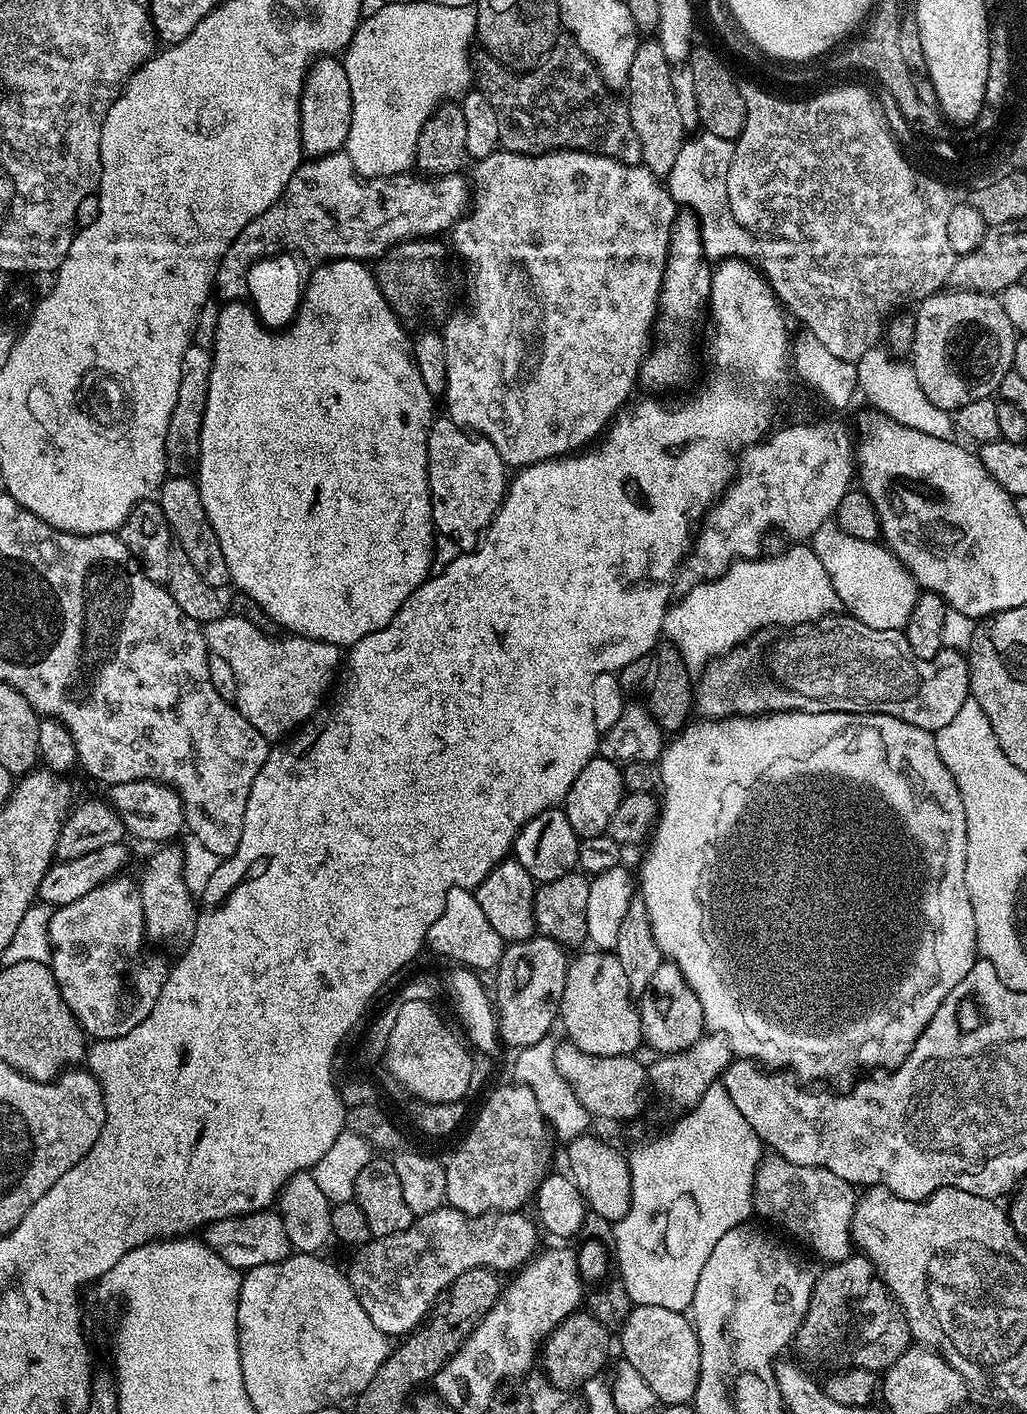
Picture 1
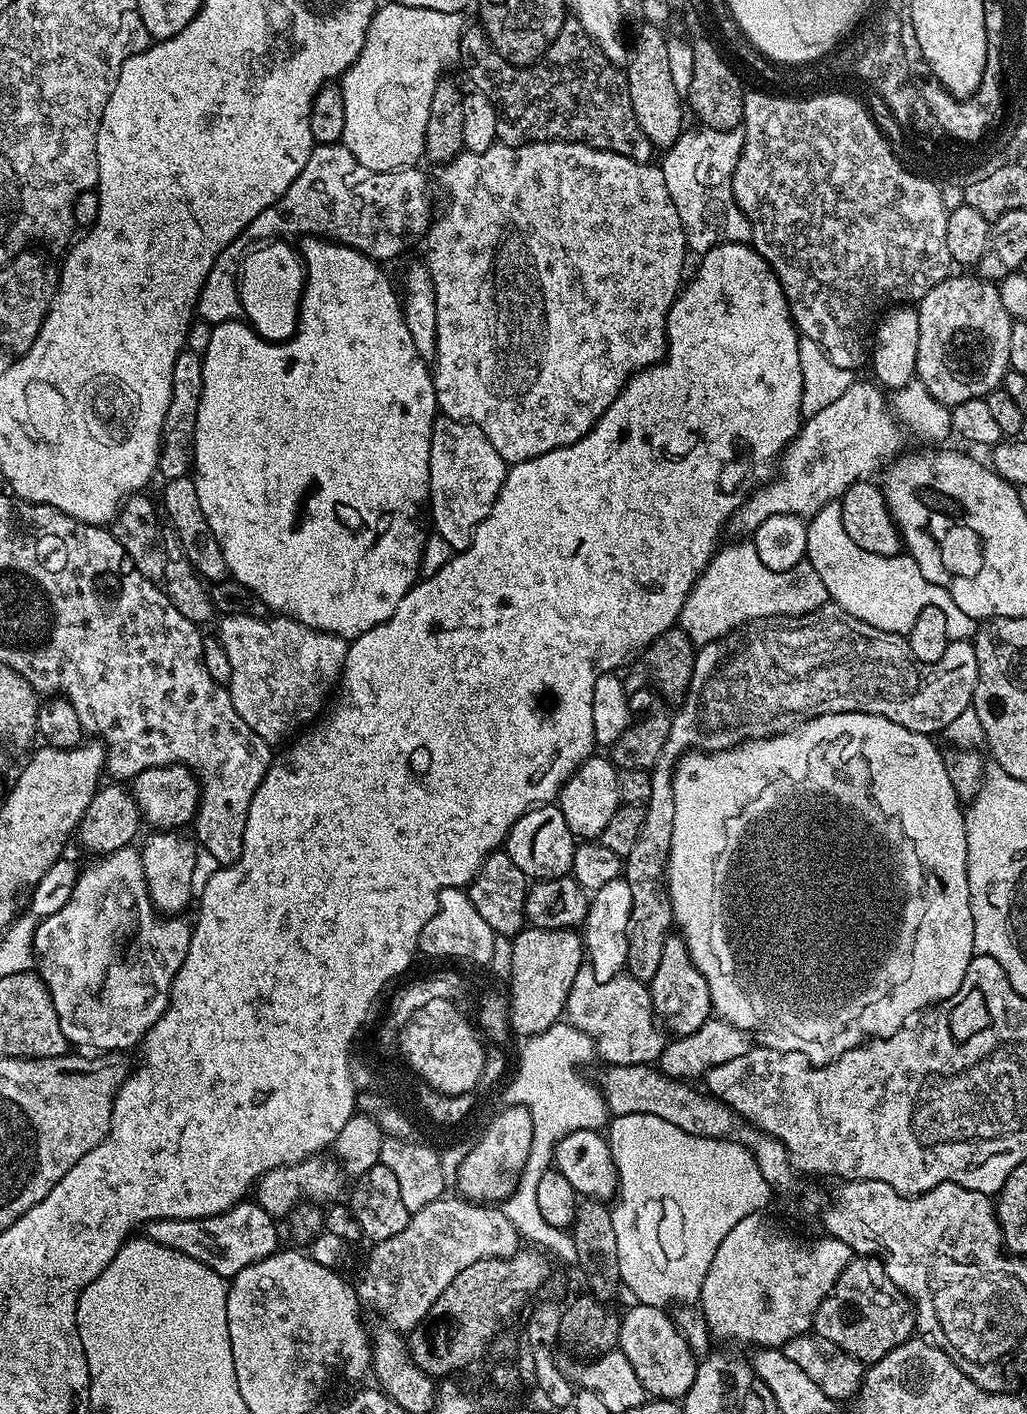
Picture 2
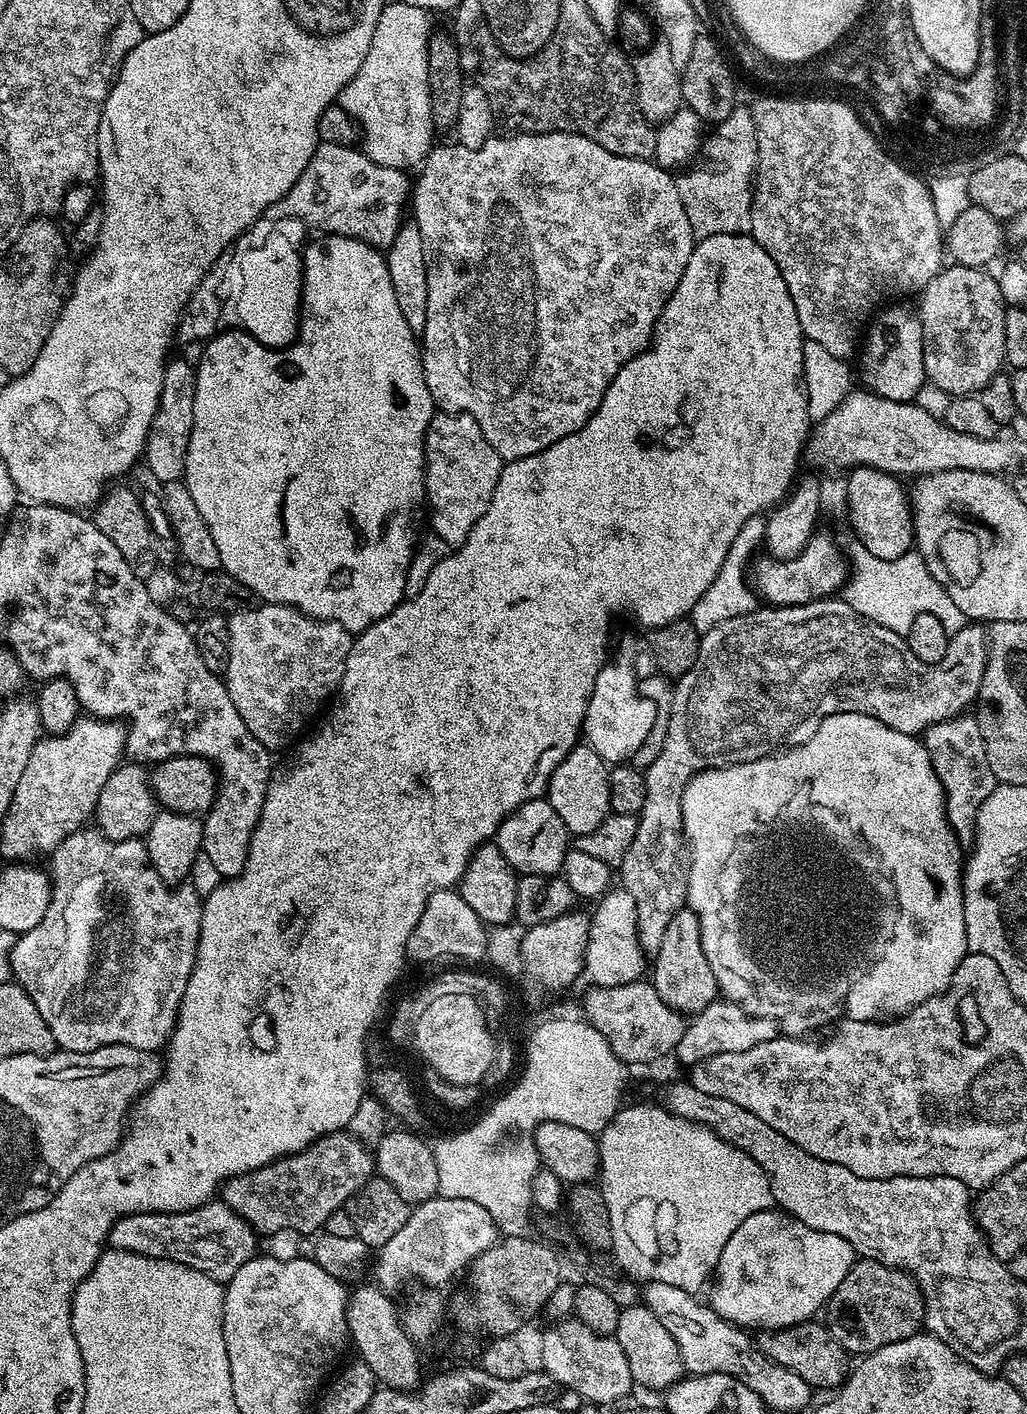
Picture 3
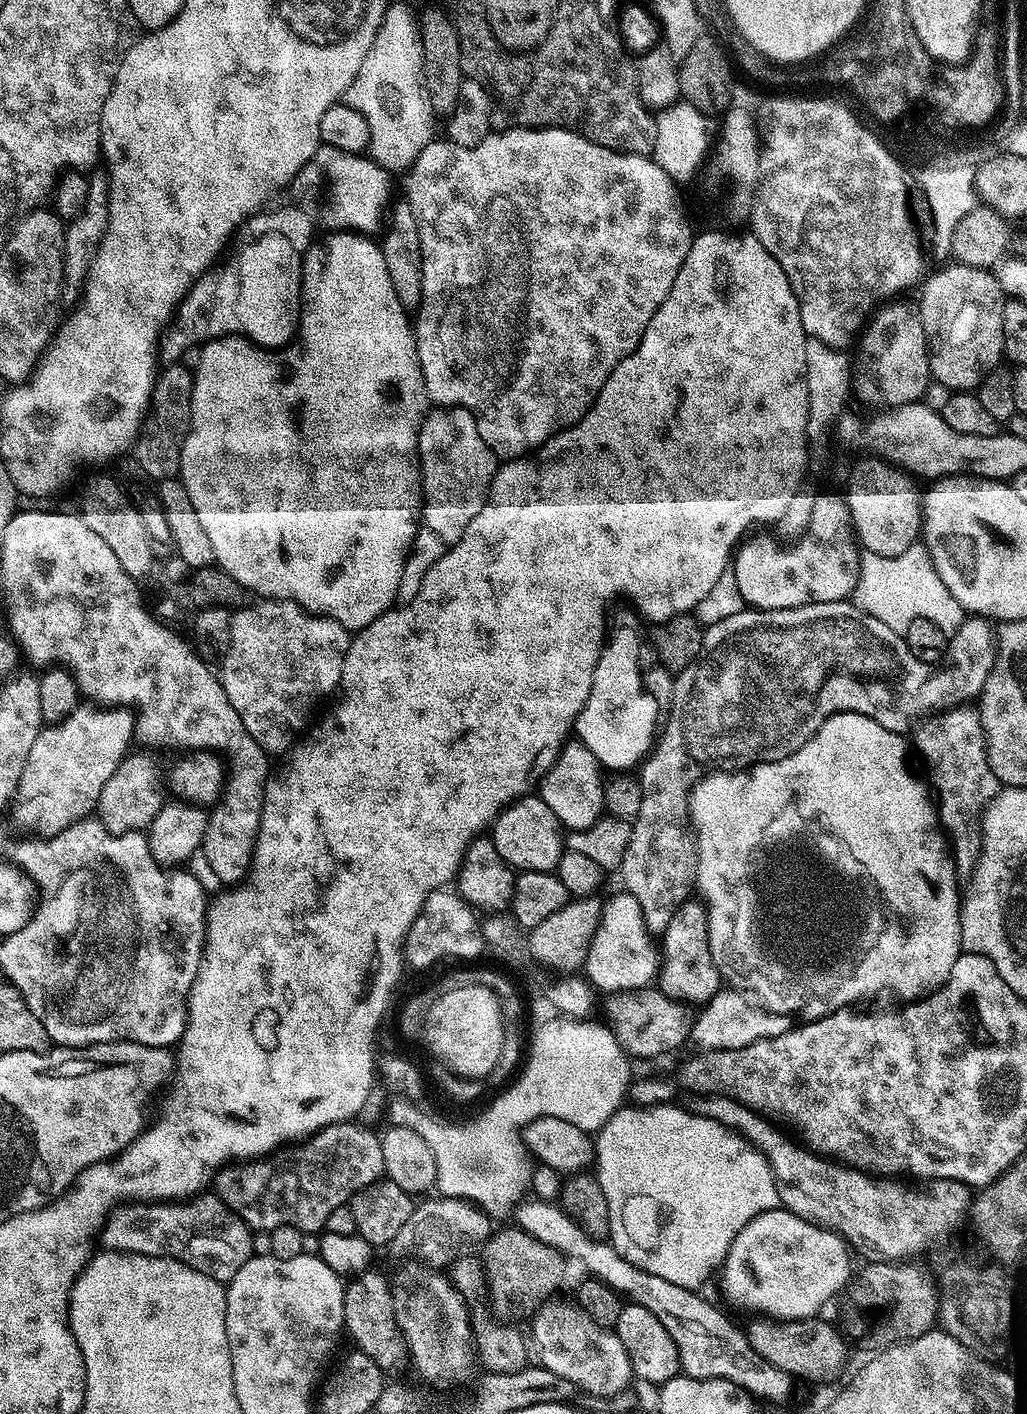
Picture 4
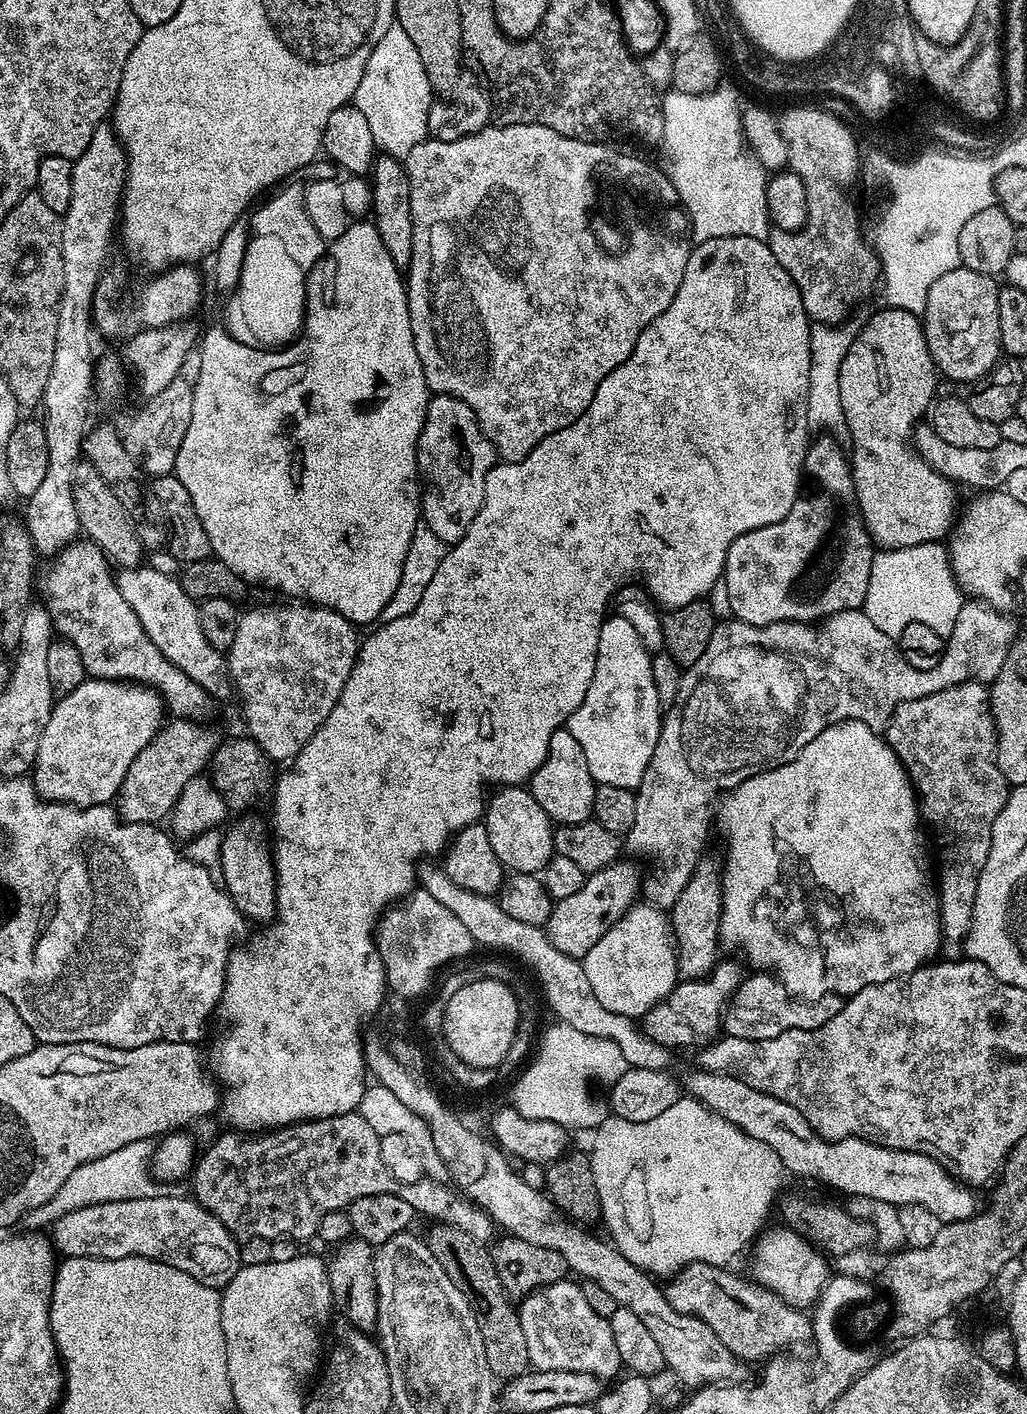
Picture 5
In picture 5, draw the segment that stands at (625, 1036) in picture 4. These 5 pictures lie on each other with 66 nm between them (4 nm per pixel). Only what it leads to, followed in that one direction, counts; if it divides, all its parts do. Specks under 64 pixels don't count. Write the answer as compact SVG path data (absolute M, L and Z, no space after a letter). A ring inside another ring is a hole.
M721 959L703 980L677 983L676 989L666 999L660 1000L642 1017L643 1033L671 1050L684 1048L687 1044L700 1046L711 1041L721 1031L722 1017L741 979L739 966L732 960Z

